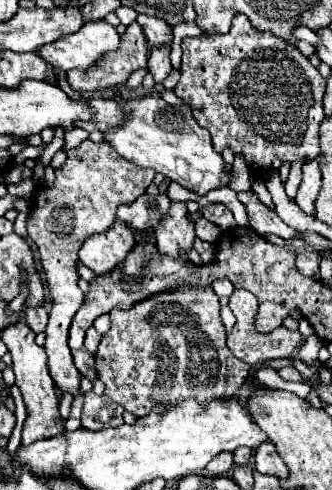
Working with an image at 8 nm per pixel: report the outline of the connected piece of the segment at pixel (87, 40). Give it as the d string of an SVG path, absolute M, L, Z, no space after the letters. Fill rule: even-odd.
M104 20L86 22L78 32L62 36L56 42L50 42L36 50L40 58L48 64L62 70L88 70L92 68L104 54L116 50L120 46L120 34L114 26Z

